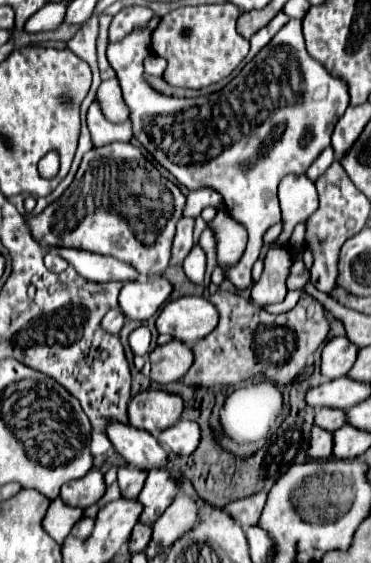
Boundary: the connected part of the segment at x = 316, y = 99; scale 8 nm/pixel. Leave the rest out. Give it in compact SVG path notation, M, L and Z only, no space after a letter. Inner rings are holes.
M154 17L146 29L132 31L122 41L109 42L106 55L111 67L116 71L120 87L122 87L124 103L130 109L134 139L142 147L146 147L146 151L164 169L168 169L178 179L178 183L182 183L190 191L198 187L212 187L220 191L220 195L226 201L230 217L242 227L246 227L248 243L240 261L234 265L220 267L224 273L224 279L228 279L236 289L242 291L252 285L250 269L260 255L262 235L268 231L268 227L280 221L280 207L278 207L278 195L276 195L278 183L286 175L306 173L306 169L314 163L314 159L322 153L322 149L330 145L332 129L338 117L342 117L342 113L348 107L348 89L344 81L328 77L326 69L318 61L310 59L304 47L302 21L290 19L276 33L276 37L222 91L216 91L208 97L198 97L198 99L174 99L174 97L160 95L158 91L148 87L148 83L142 79L144 57L150 53L150 33L154 25L158 25L158 21L160 17ZM252 117L266 117L266 119L258 125L252 125Z

